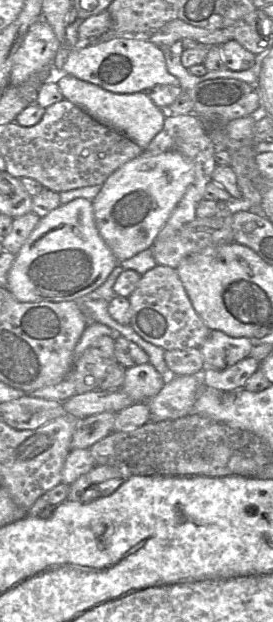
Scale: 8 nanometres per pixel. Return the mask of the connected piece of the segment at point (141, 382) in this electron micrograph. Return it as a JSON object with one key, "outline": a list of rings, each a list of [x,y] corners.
{"outline":[[[150,363],[126,368],[125,380],[120,388],[134,402],[147,402],[162,389],[164,378]]]}

